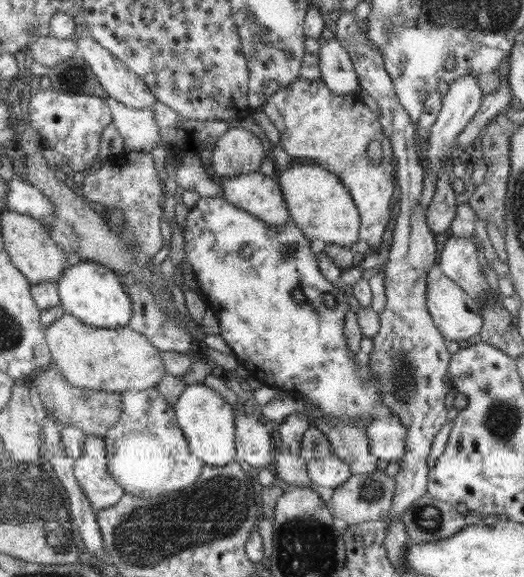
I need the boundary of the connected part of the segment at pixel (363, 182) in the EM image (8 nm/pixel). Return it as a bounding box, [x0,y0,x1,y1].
[261,79,394,251]

